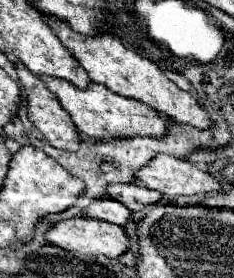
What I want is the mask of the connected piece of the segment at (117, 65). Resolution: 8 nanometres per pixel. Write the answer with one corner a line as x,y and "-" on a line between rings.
46,17
48,25
56,31
56,35
60,37
60,41
70,49
70,53
80,61
80,65
88,71
90,79
94,83
106,85
110,91
122,95
122,97
130,97
136,101
146,103
148,107
152,107
154,111
164,113
166,117
170,117
176,123
184,123
184,125
192,125
196,129
210,129
214,125
214,121
210,119
210,115
198,105
198,101
194,99
192,93
186,93
182,89
178,89
166,75
162,69
158,69
156,63
152,63
150,59
138,55
132,49
126,49
120,39
108,35
108,33
100,33
100,35
82,35
76,33
68,27
66,21
54,19
54,17

